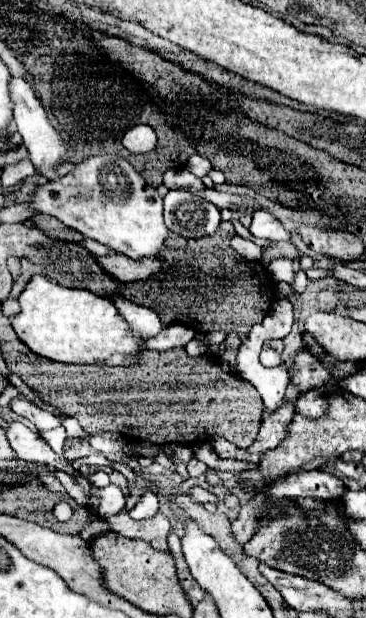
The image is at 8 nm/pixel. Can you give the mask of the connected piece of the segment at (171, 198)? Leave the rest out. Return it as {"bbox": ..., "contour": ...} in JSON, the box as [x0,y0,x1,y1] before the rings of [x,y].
{"bbox":[165,190,221,238],"contour":[[[171,190],[165,196],[165,224],[183,238],[203,238],[213,234],[221,222],[217,206],[185,192]]]}

